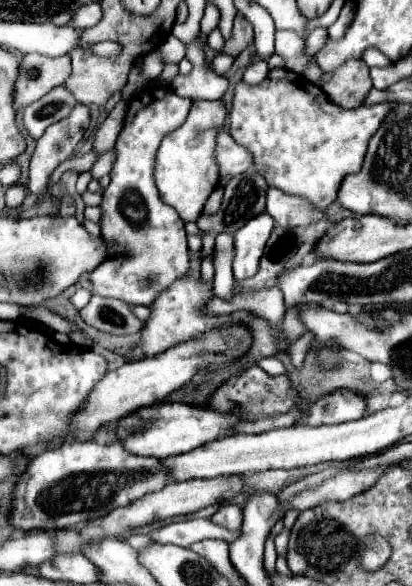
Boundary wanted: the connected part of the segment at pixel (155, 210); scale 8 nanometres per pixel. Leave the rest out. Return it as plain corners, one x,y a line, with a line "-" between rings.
158,84
142,88
130,102
124,128
116,140
118,158
110,172
112,182
102,192
100,204
102,236
114,238
114,242
126,242
126,246
130,246
130,258
106,262
106,266
98,266
98,270
90,272
92,294
148,306
162,290
166,290
166,286
170,286
170,282
188,274
184,222
172,206
166,206
158,198
154,186
154,162
162,138
184,124
190,106
190,98
180,98
168,86

